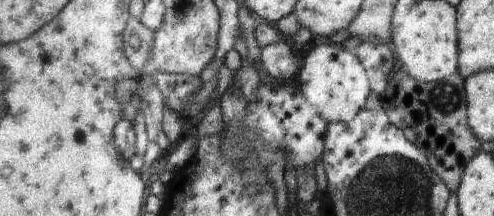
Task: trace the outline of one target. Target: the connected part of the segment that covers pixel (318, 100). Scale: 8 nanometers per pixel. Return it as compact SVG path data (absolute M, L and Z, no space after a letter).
M321 43L306 55L302 64L297 82L303 88L305 97L320 110L320 116L325 121L348 122L363 111L371 88L365 68L356 55L337 45Z

